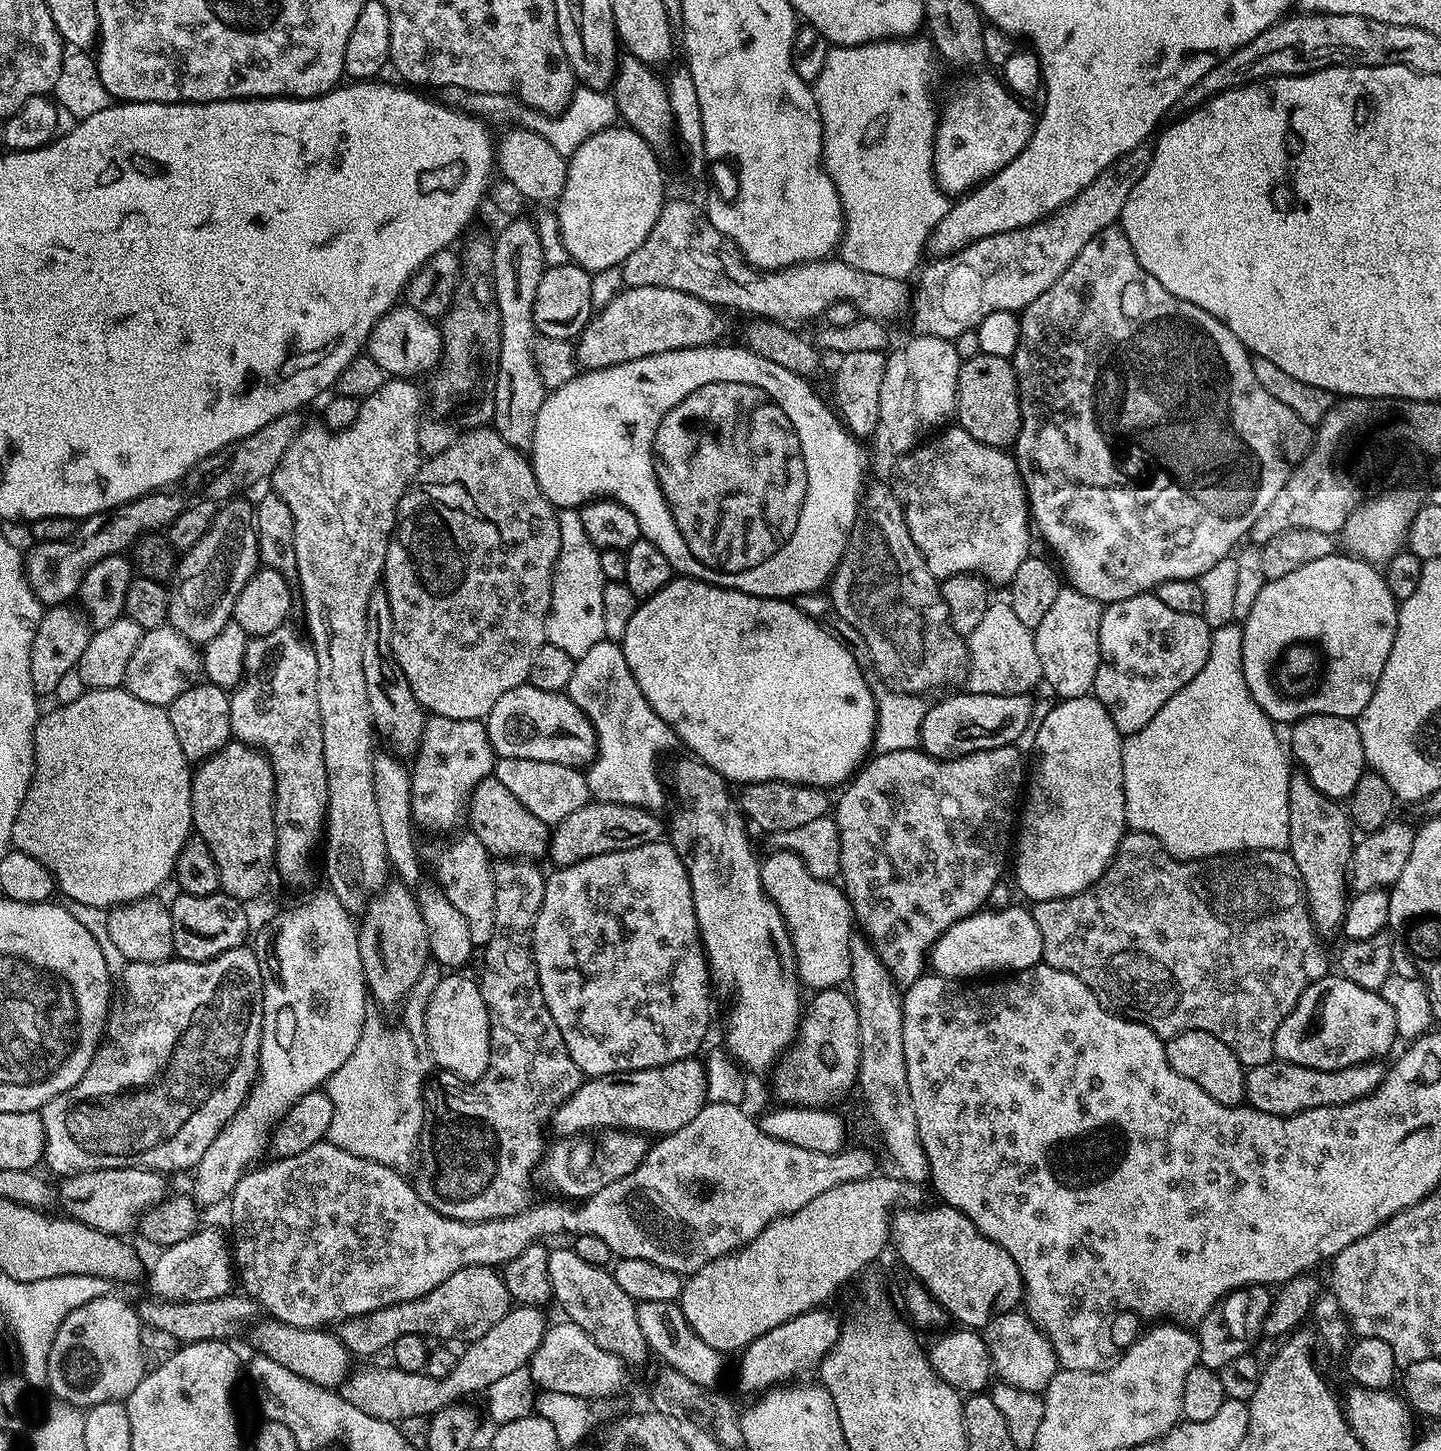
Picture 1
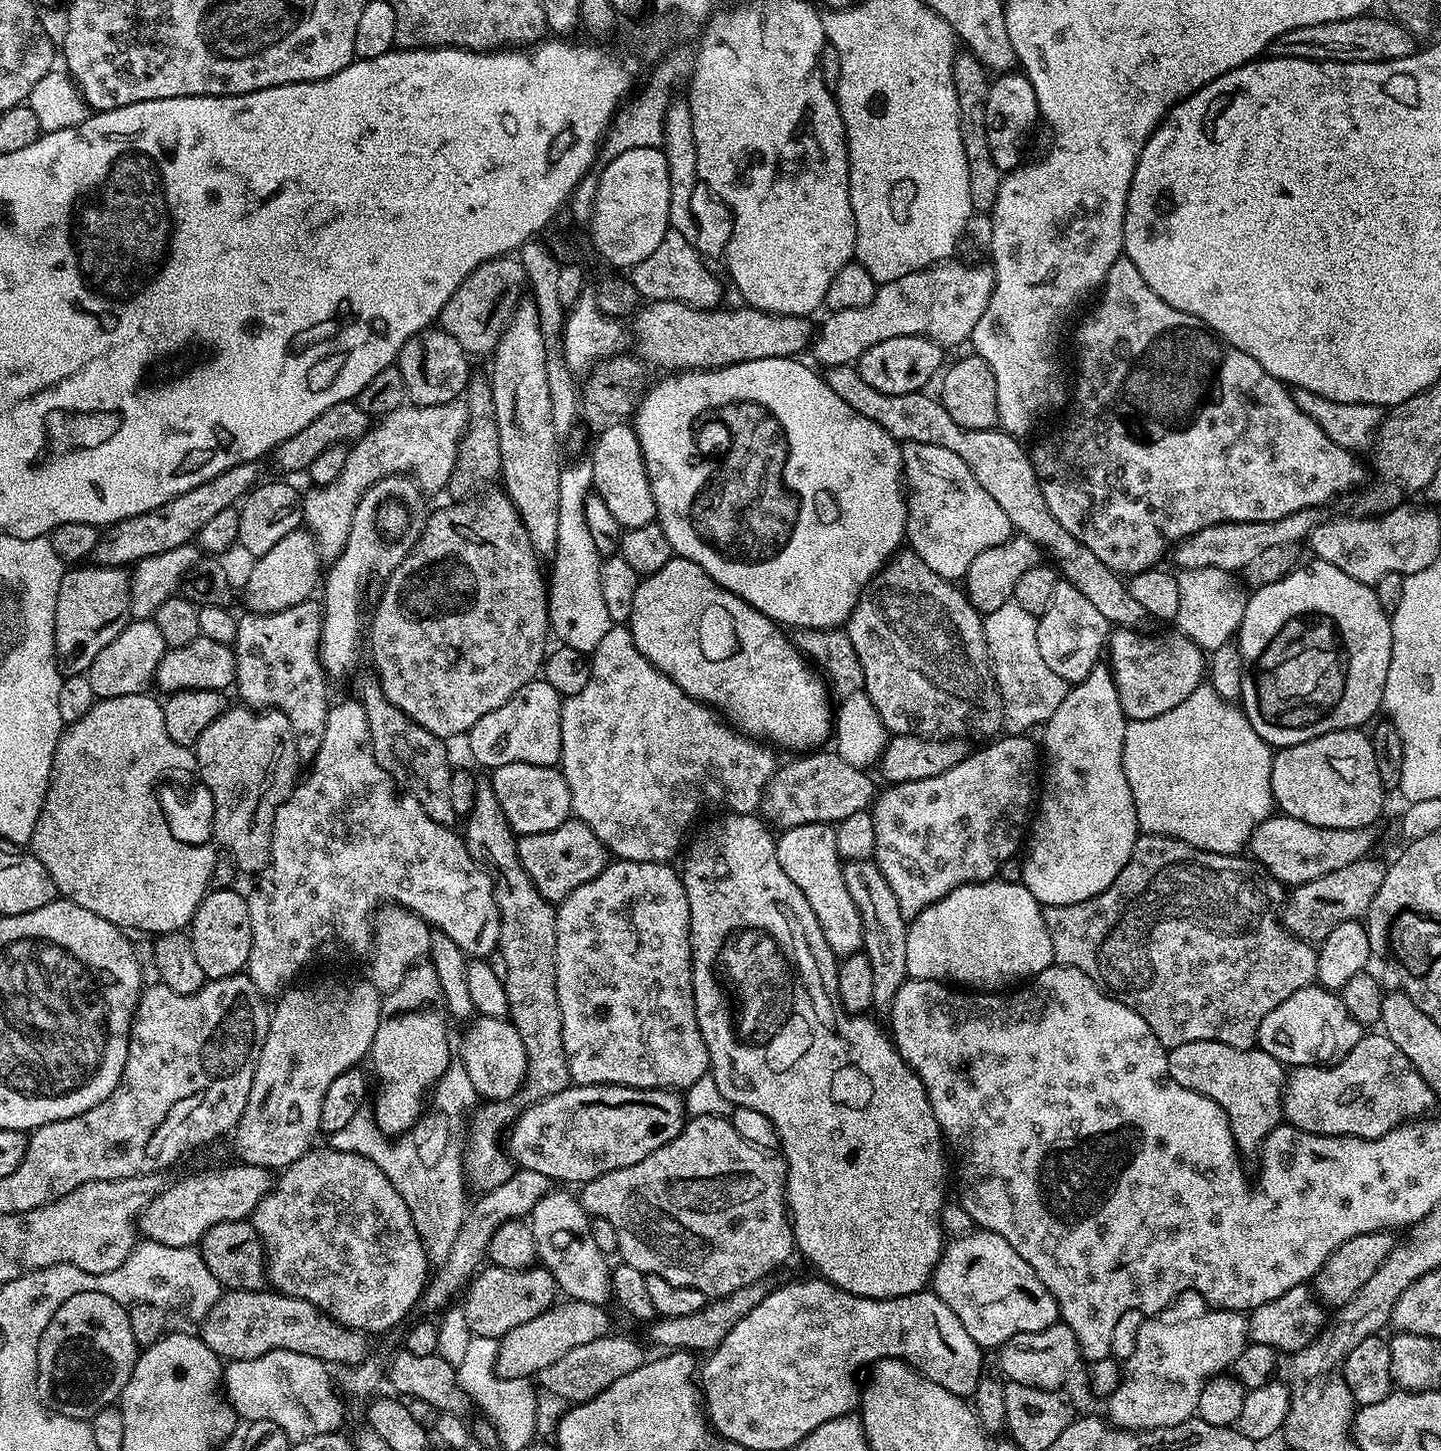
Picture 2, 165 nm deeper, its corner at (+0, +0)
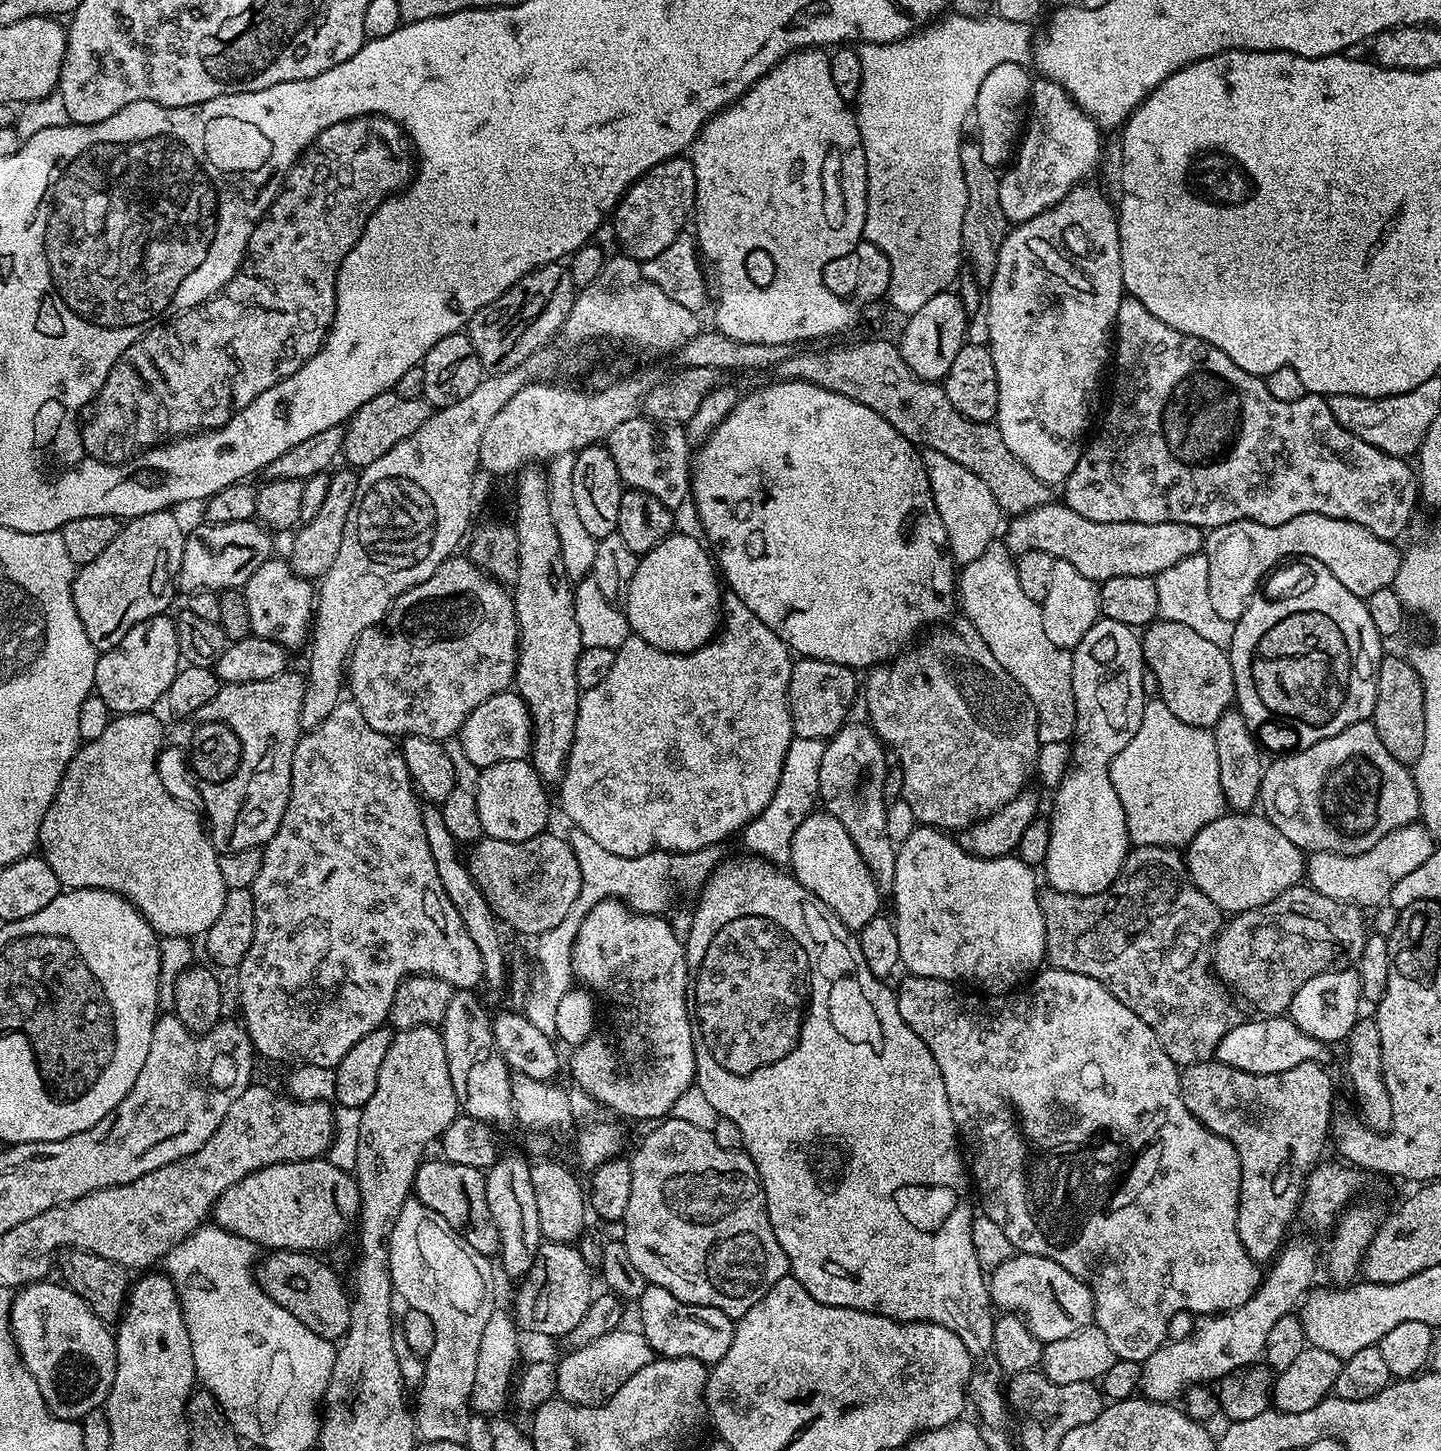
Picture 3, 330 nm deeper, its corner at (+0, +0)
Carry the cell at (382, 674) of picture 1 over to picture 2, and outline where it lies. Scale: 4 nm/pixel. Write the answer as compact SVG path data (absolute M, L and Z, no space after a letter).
M369 678L361 686L358 699L366 710L372 753L378 766L382 766L382 770L386 770L386 774L390 774L407 795L418 798L418 806L422 806L434 822L452 828L458 820L454 806L450 806L450 778L454 769L446 758L443 739L402 714L402 710L386 698L379 680L375 678Z

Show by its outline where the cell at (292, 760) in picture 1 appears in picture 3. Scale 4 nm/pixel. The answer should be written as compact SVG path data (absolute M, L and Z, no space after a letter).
M270 558L250 574L244 583L244 608L248 611L248 624L253 633L281 644L285 650L305 647L314 624L314 601L318 592L311 579L299 576L287 559Z

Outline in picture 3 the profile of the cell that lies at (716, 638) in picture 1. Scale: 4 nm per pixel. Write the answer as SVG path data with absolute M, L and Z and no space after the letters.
M673 534L658 546L654 546L654 550L643 553L637 559L634 578L630 582L626 597L628 627L635 635L650 642L650 646L664 652L693 652L694 649L709 643L721 627L722 584L709 549L701 544L692 536Z

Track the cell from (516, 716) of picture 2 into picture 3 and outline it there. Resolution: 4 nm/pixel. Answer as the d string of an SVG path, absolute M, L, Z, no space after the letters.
M509 690L494 694L486 702L482 702L482 706L478 706L478 710L471 712L466 718L466 722L460 727L458 738L462 742L462 750L466 750L470 762L474 762L476 768L483 770L498 762L525 759L531 753L533 735L532 716L528 713L527 702L522 699L519 692Z

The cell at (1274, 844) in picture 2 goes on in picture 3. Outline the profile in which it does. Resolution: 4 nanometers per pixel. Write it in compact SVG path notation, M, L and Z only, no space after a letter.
M1221 814L1214 822L1202 826L1198 834L1186 845L1188 875L1196 888L1202 890L1221 911L1226 914L1245 912L1276 900L1286 890L1297 887L1306 876L1306 853L1294 846L1278 826L1274 826L1267 815Z

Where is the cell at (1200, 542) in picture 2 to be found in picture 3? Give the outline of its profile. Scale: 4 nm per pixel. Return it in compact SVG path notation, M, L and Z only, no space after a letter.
M1063 502L1043 504L1020 516L1011 517L1007 524L1008 533L1002 536L1002 543L1013 557L1030 550L1042 550L1042 554L1050 554L1056 561L1070 562L1074 570L1097 582L1122 578L1122 574L1155 578L1162 570L1170 570L1170 566L1182 562L1182 558L1201 555L1206 539L1205 529L1182 522L1090 522L1090 518L1082 518L1082 514L1070 510Z

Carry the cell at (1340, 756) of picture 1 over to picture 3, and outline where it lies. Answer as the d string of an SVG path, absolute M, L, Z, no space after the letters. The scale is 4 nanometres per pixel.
M1368 720L1358 722L1314 746L1301 748L1299 752L1277 755L1273 760L1276 761L1263 769L1259 803L1264 803L1263 811L1272 824L1305 853L1341 852L1357 856L1386 838L1386 834L1421 819L1420 795L1409 765L1398 762L1398 758L1382 746L1382 738L1378 738L1376 727Z

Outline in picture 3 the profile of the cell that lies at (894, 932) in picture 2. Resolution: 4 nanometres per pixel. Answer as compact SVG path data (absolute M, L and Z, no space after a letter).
M867 723L845 724L825 745L818 800L823 811L846 826L850 842L858 846L858 854L862 854L862 862L866 862L877 885L890 886L894 882L897 845L892 843L890 834L886 834L888 804L883 794L883 779L890 764L884 761L884 752L886 754L885 745Z

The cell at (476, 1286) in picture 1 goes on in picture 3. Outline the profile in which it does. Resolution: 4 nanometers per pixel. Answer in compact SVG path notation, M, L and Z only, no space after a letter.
M541 1243L533 1264L519 1281L514 1319L521 1329L540 1336L566 1338L586 1318L593 1302L592 1272L582 1253L572 1244Z

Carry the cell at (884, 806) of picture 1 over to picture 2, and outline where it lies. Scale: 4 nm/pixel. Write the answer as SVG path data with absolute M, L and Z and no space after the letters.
M1001 735L985 743L988 744L985 748L968 754L964 760L936 777L888 784L885 792L881 791L872 801L870 811L876 839L874 859L878 870L882 870L882 878L886 878L890 890L894 890L894 898L898 898L898 910L906 918L915 918L919 912L963 884L993 879L1000 861L1017 855L1016 847L1019 844L1021 847L1034 804L1034 789L1038 784L1038 744L1031 740L1031 735L1011 735Z

